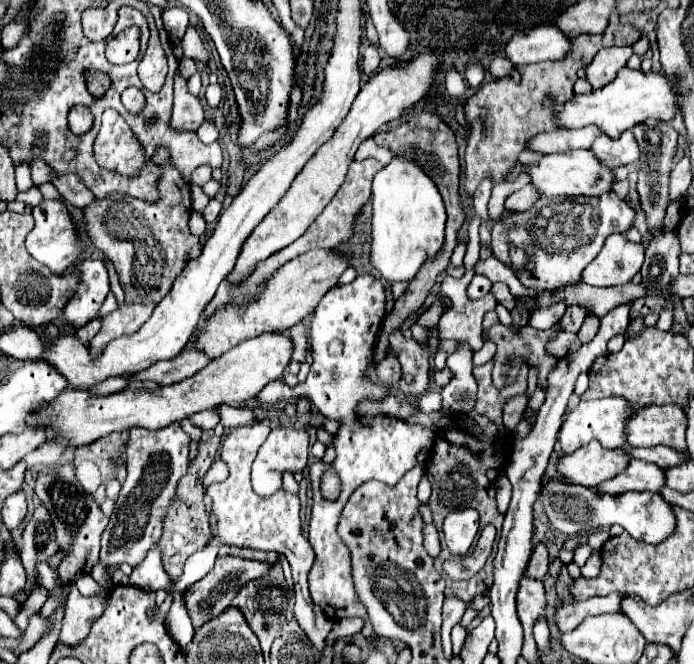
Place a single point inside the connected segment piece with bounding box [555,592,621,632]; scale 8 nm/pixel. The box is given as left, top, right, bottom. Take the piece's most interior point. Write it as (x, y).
(567, 616)

